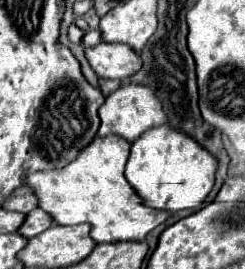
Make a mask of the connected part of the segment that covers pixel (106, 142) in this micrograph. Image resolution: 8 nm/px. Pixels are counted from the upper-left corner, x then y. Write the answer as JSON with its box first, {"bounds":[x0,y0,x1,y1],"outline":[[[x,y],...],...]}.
{"bounds":[27,136,171,242],"outline":[[[103,136],[93,140],[89,148],[83,148],[73,164],[61,170],[33,172],[27,184],[37,192],[39,206],[53,216],[57,224],[91,224],[91,236],[95,242],[121,242],[121,240],[145,240],[145,236],[163,224],[171,212],[143,206],[139,194],[125,180],[125,164],[131,144],[119,136]]]}

